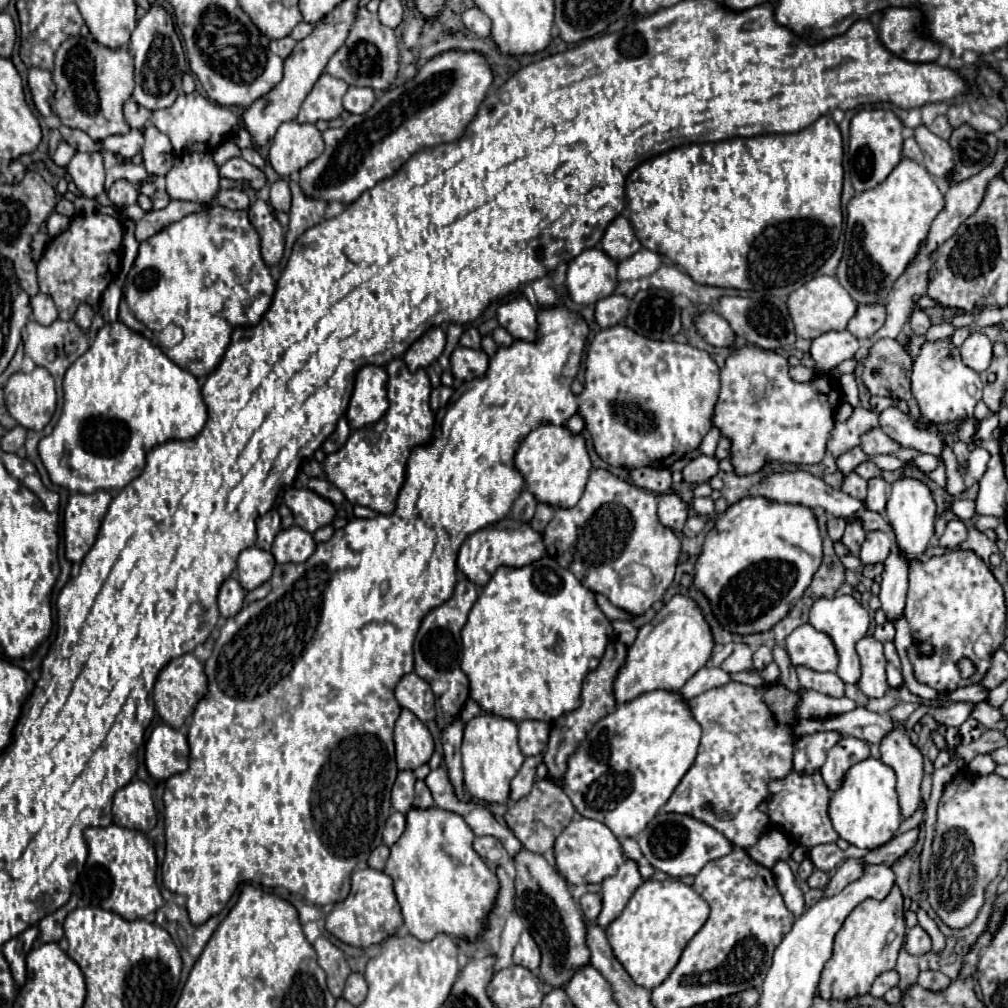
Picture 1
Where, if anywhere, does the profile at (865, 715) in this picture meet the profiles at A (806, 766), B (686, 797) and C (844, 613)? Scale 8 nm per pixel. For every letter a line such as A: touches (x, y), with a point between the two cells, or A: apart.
A: touches (821, 730)
B: touches (793, 728)
C: apart

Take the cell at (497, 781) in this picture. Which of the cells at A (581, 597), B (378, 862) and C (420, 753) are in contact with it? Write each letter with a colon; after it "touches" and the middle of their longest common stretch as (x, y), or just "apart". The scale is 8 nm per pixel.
A: touches (500, 716)
B: apart
C: apart

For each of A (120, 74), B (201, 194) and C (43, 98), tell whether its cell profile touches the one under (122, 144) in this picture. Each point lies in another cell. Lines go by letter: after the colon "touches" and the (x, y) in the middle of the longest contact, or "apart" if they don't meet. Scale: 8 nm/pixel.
A: touches (116, 134)
B: apart
C: apart

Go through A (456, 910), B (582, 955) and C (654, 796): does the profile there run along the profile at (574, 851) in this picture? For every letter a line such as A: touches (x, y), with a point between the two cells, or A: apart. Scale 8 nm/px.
A: apart
B: touches (561, 874)
C: touches (600, 822)

